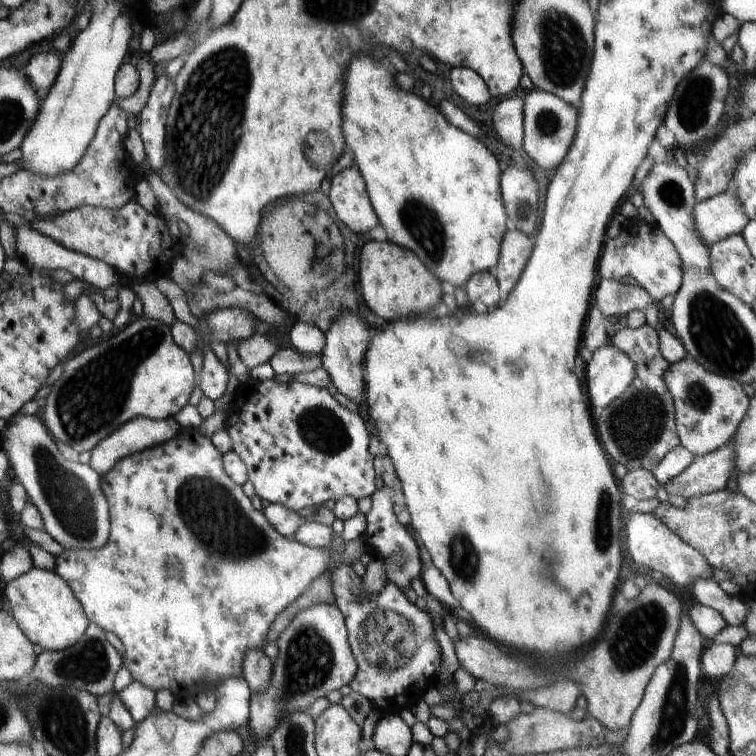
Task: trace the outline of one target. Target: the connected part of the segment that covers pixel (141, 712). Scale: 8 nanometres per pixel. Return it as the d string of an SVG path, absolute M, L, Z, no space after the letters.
M133 681L119 692L119 700L129 710L136 724L143 722L158 706L155 701L155 692L143 684Z

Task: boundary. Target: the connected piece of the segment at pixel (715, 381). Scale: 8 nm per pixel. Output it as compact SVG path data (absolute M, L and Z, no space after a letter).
M690 356L670 365L664 378L673 398L676 430L681 445L695 457L724 447L747 414L750 402L748 390L742 389L743 386L734 379L706 370Z

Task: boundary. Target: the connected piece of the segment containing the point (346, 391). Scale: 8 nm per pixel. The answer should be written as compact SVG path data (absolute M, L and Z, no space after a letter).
M345 311L338 319L330 325L328 332L325 332L325 347L321 352L322 368L328 372L331 384L337 388L337 392L348 400L360 406L365 392L365 364L364 357L367 345L370 343L372 332L367 323L360 316L359 312L354 315Z

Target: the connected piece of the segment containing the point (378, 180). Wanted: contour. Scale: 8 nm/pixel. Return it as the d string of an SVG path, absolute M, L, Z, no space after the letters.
M362 56L354 58L350 70L346 70L346 102L342 110L346 149L355 156L387 240L416 254L440 282L464 288L472 274L490 272L498 264L501 240L507 231L508 215L501 197L498 158L482 140L445 120L436 103L430 104L427 98L422 100L399 90L393 81L395 72L388 64Z

